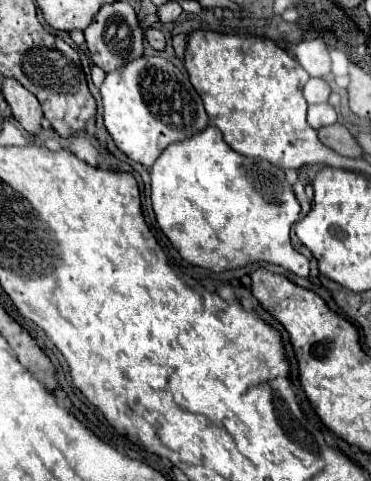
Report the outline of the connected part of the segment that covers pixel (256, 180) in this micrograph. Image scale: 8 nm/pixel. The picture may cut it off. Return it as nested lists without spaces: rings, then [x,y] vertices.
[[[207,126],[207,130],[201,130],[183,142],[169,144],[159,154],[149,174],[151,202],[157,224],[187,262],[213,272],[233,270],[249,262],[271,262],[291,270],[297,276],[309,276],[309,260],[293,250],[289,240],[291,226],[297,222],[301,208],[285,180],[285,172],[269,162],[251,162],[231,150],[217,126]]]

